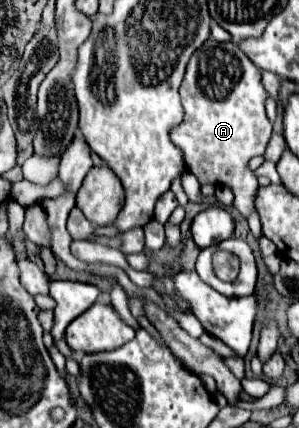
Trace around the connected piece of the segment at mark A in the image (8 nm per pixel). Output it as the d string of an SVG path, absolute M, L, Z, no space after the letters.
M208 38L190 58L186 76L180 86L180 98L184 106L184 120L172 130L172 140L186 156L186 168L198 178L200 184L226 184L234 190L234 207L242 216L256 210L255 199L259 184L256 176L248 170L252 156L262 156L272 134L272 124L266 118L264 102L266 90L262 86L262 72L246 58L246 54L234 42L216 42Z

